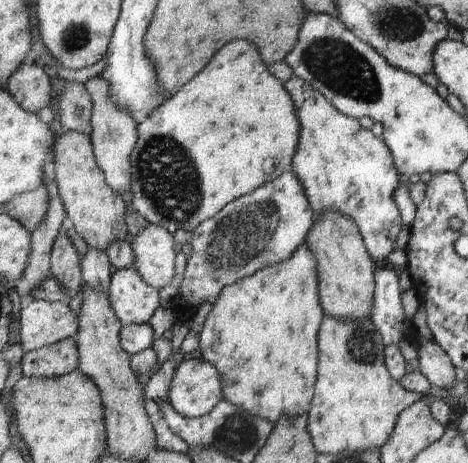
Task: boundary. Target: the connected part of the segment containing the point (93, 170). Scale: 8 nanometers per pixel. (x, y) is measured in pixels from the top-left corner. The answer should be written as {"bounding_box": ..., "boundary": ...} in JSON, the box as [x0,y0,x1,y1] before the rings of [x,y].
{"bounding_box":[52,130,128,250],"boundary":[[[77,130],[61,131],[56,135],[52,149],[56,185],[75,231],[89,248],[98,250],[105,250],[112,241],[125,240],[128,233],[125,202],[106,182],[104,173],[95,161],[90,137]]]}

